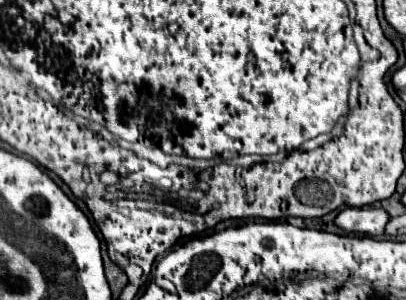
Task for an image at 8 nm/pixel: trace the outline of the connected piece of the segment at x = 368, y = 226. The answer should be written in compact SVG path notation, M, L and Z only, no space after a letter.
M346 207L340 211L334 219L334 225L358 235L370 235L378 237L384 233L384 227L388 223L388 213L384 209L372 209L372 207Z

